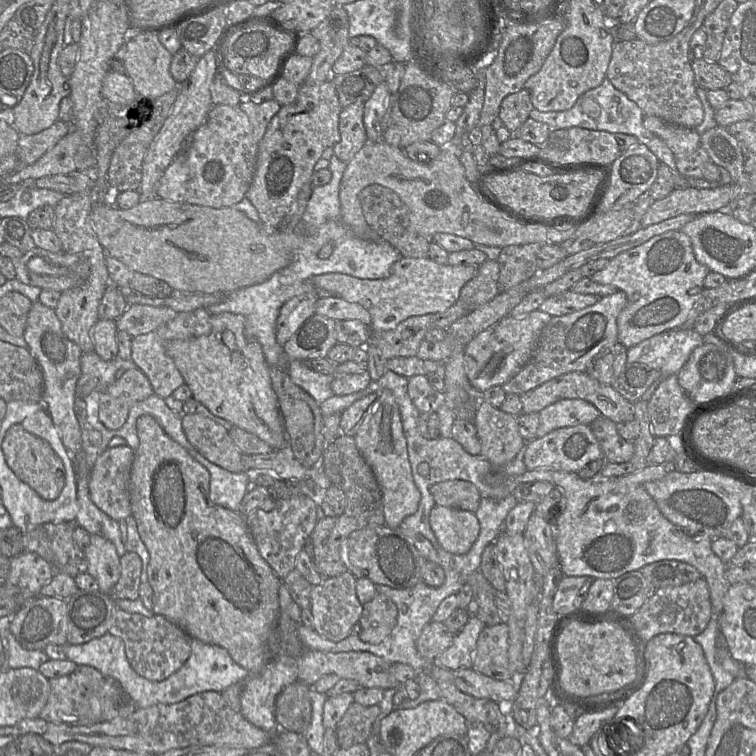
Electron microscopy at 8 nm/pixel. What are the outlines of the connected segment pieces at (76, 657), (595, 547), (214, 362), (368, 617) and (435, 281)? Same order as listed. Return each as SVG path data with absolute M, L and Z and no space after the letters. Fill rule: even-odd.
M110 633L82 644L65 644L64 651L66 659L77 665L89 665L97 669L104 677L114 678L131 698L136 709L157 704L178 703L194 694L205 691L221 693L238 681L244 681L250 675L246 669L231 658L226 649L203 643L198 639L192 639L191 654L184 665L162 681L150 681L140 676L127 659L124 641Z
M648 464L643 469L627 475L616 477L598 475L591 479L583 479L574 472L552 469L526 470L516 477L493 471L485 475L485 483L499 487L511 483L547 481L562 490L565 507L557 512L553 527L559 566L564 576L616 579L657 561L681 561L697 568L707 581L712 614L719 617L731 584L725 577L726 564L711 548L713 539L707 535L690 536L675 526L662 514L645 489L646 482L659 480L668 471L669 465Z
M221 313L211 316L211 332L192 339L175 339L165 342L166 354L172 358L185 383L192 391L192 398L203 404L213 415L232 425L254 434L266 442L273 450L281 450L287 445L287 435L273 390L269 365L259 342L249 339L244 333L245 318L239 314Z
M376 593L371 601L363 604L359 638L370 644L383 642L394 629L397 616L396 604L387 596Z
M401 257L391 267L390 274L382 279L360 279L344 273L326 273L312 277L312 283L331 295L348 302L359 303L371 315L371 329L386 331L412 316L444 312L454 305L462 287L471 280L479 265L439 264L429 257Z

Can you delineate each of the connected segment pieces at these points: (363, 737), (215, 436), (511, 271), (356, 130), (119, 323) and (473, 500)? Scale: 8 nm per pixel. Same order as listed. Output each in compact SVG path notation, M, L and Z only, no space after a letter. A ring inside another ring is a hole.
M353 702L335 729L338 748L348 749L366 743L379 713L379 705L363 706Z
M187 414L182 417L182 427L190 444L207 460L232 473L248 471L242 461L243 453L234 444L229 432L222 425L200 414Z
M543 244L509 245L501 249L498 257L498 292L507 291L527 281L538 270L536 258Z
M356 101L340 112L340 141L333 146L333 151L346 164L368 142L363 122L364 107L365 101Z
M134 304L129 305L115 322L117 330L134 337L154 331L176 315L177 312L167 306Z
M460 479L439 482L433 485L430 491L436 505L474 513L482 499L473 483Z

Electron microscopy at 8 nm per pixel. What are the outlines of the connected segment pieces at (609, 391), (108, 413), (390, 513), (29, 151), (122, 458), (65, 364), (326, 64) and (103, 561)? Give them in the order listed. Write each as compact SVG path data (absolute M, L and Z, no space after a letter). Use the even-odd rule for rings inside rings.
M574 371L557 376L538 387L520 395L522 413L534 413L562 399L583 399L593 404L600 413L620 423L634 419L634 403L625 399L611 385L603 384L591 377L587 372Z
M139 369L125 370L100 396L99 419L111 430L120 429L126 422L133 404L154 394L148 377Z
M384 389L379 393L378 399L364 418L354 440L381 487L386 525L390 528L400 527L407 516L417 511L421 493L413 480L401 415L391 391Z
M57 120L49 128L37 134L20 135L17 148L20 166L35 163L72 129L71 123Z
M128 445L108 447L96 460L89 480L92 502L116 521L132 515L129 480L134 450Z
M39 300L33 302L28 314L24 339L31 355L39 364L44 377L42 403L58 429L66 449L74 457L81 451L81 430L74 410L77 382L81 374L82 350L64 334L56 312Z
M336 4L331 13L310 33L319 41L320 50L313 57L313 64L305 82L325 82L331 77L331 68L349 43L349 17L345 4Z
M90 534L90 543L83 551L87 572L98 582L99 591L111 595L120 577L120 557L107 538Z

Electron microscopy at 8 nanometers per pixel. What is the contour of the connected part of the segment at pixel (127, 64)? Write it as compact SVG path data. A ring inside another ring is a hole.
M133 33L131 38L124 42L114 58L123 63L126 75L131 79L138 95L157 98L179 85L170 73L172 56L159 41L158 33Z

